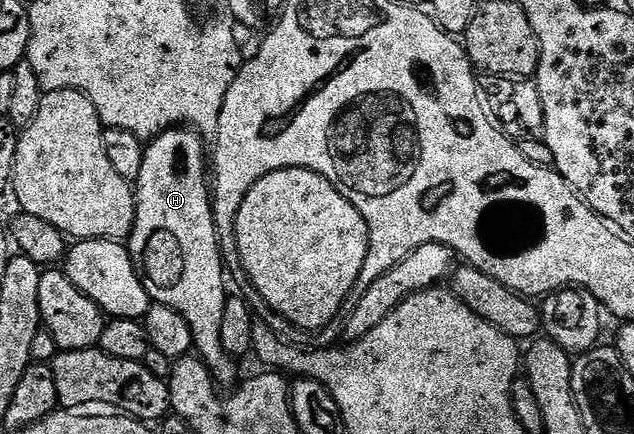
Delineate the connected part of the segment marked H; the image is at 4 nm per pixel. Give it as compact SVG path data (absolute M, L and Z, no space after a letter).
M171 129L162 132L146 147L144 166L140 168L136 184L134 227L128 236L128 246L134 267L151 300L168 305L168 309L176 309L176 313L188 321L188 329L192 329L193 350L210 370L215 383L237 384L235 356L229 355L224 349L224 341L220 341L220 325L224 325L224 305L228 292L222 280L224 256L218 245L218 230L214 224L212 183L208 178L208 147L202 143L205 143L203 136L193 129Z

